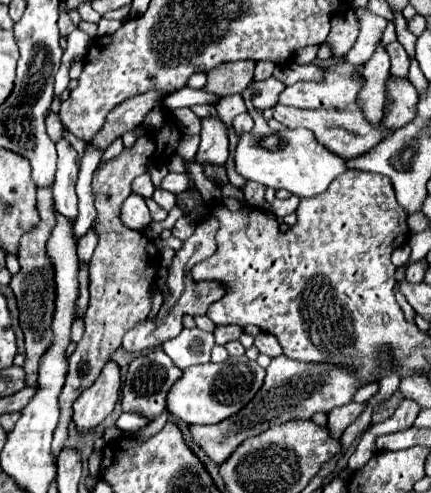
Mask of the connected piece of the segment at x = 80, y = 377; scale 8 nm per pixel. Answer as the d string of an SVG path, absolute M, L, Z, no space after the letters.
M142 134L132 148L124 148L116 158L102 162L92 180L94 204L96 204L96 220L94 230L98 234L98 244L90 262L90 306L86 310L86 332L78 342L78 348L68 358L70 372L66 376L66 384L60 394L60 422L54 430L52 454L54 458L62 452L64 442L68 438L68 428L72 422L72 404L86 390L92 380L98 376L106 360L110 360L112 352L122 344L122 336L138 322L142 322L152 308L150 288L156 276L156 264L160 262L160 252L152 240L144 234L128 228L120 220L120 202L124 202L132 194L132 180L148 170L152 164L156 144L148 134Z

